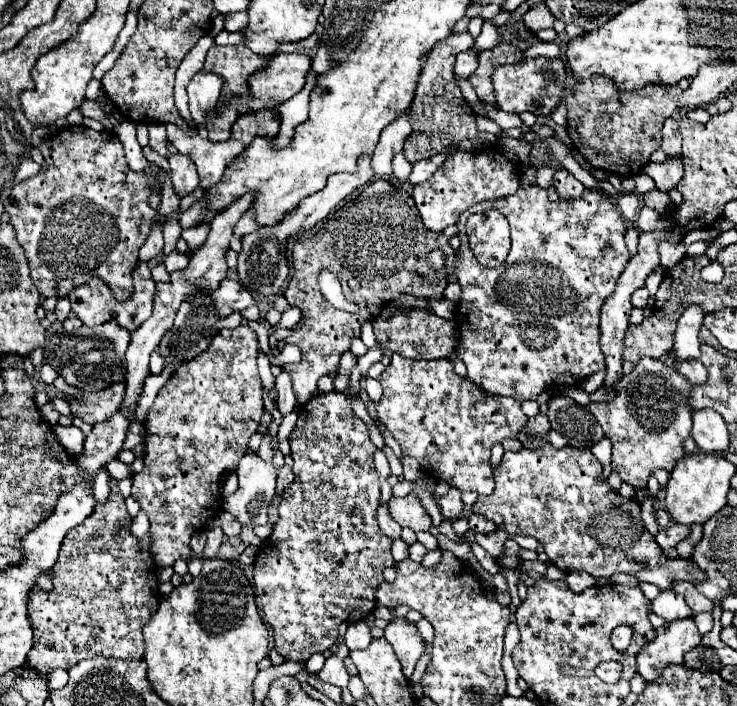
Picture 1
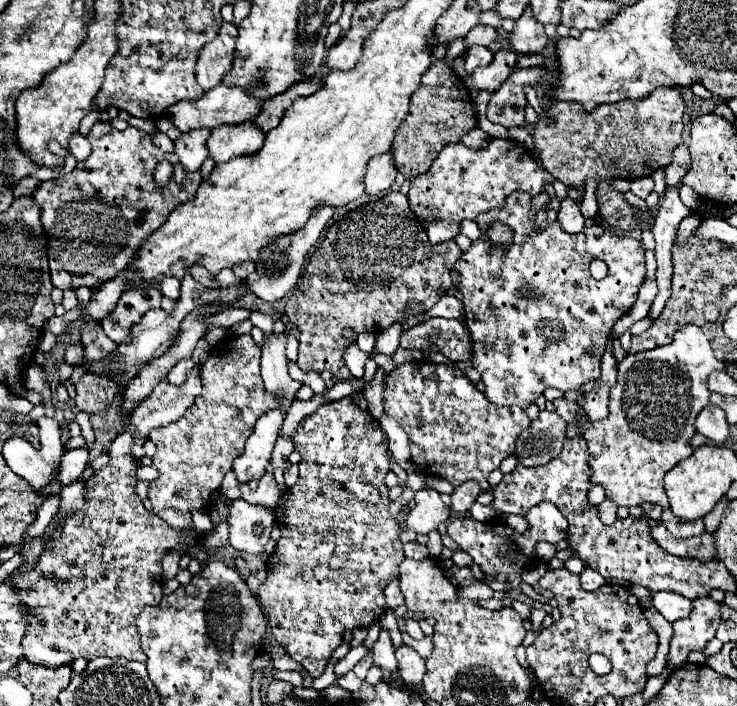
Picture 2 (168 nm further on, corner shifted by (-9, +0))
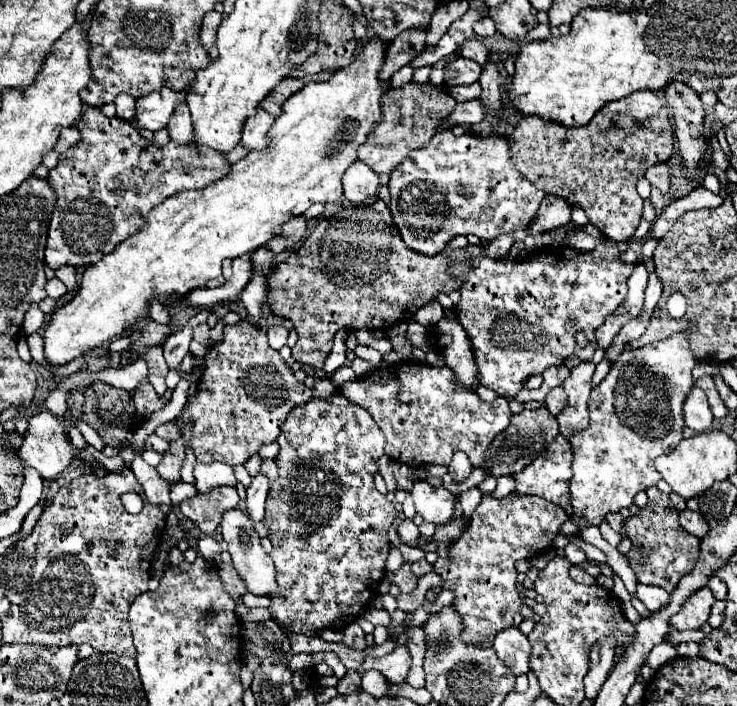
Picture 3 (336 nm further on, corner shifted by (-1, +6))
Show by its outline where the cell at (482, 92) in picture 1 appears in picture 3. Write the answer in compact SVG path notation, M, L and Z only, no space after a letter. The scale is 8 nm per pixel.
M457 56L445 66L445 86L457 86L457 84L473 84L481 76L481 66L473 60L465 60Z

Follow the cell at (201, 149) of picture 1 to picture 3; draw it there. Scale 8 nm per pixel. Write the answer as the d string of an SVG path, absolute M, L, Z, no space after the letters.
M257 110L255 116L251 116L247 122L245 122L245 128L243 128L243 138L241 138L241 144L247 148L247 150L263 150L267 144L269 144L269 128L273 126L275 122L275 116L271 114L265 114L265 110Z

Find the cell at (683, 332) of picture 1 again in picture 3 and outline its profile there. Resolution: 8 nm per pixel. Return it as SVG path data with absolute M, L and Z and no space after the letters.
M681 332L639 350L625 350L603 382L591 390L589 426L571 436L569 442L573 450L571 520L577 530L581 530L581 518L587 526L599 526L607 512L631 506L637 492L661 480L653 460L673 452L683 440L683 402L693 386L691 370L695 364L697 358L689 350L689 338Z

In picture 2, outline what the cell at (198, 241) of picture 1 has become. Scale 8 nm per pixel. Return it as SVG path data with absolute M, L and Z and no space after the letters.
M193 264L189 270L193 278L195 278L195 280L197 280L197 282L199 282L201 285L205 286L205 288L221 288L219 284L214 280L213 276L207 271L207 269L201 265Z

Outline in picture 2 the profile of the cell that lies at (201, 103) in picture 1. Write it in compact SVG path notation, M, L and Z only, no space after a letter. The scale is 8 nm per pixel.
M223 22L217 38L205 44L205 48L199 52L195 80L203 88L203 92L209 92L209 88L219 84L221 78L231 70L235 42L237 42L237 26Z

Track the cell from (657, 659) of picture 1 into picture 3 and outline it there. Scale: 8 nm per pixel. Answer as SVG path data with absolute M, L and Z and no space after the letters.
M701 588L697 590L681 608L681 612L677 612L671 618L671 624L677 630L699 630L701 624L707 622L709 618L709 610L713 606L715 598L711 594L709 588Z

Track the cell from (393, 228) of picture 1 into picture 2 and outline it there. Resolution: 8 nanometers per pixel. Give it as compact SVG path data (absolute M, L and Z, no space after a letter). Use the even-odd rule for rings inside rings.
M391 190L377 200L361 204L359 208L339 218L327 230L327 236L321 240L317 250L311 254L307 268L301 276L301 284L297 284L285 304L289 324L297 328L299 368L303 372L331 372L335 380L349 380L351 374L343 361L343 355L345 348L356 341L358 334L379 334L381 328L389 328L401 318L401 310L405 310L405 304L409 300L423 302L423 308L429 310L443 296L443 290L451 288L451 260L457 262L457 254L451 252L447 246L453 244L429 244L423 224L417 220L417 216L413 216L407 196L399 190ZM345 326L351 326L354 331L349 339L341 336L341 330Z

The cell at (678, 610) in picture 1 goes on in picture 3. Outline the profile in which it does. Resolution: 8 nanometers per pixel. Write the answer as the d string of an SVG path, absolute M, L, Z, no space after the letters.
M637 584L637 592L635 596L645 604L647 610L657 612L659 608L663 608L669 602L669 594L657 586L647 586L647 584Z

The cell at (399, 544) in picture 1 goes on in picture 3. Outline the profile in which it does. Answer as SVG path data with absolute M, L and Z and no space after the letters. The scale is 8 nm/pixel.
M403 520L401 524L399 524L399 538L401 538L401 542L405 542L405 544L409 544L409 542L413 542L413 540L417 540L419 538L419 528L413 524L413 520Z

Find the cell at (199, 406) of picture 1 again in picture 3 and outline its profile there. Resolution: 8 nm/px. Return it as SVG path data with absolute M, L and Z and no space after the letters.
M249 320L225 326L223 340L209 348L205 356L205 372L197 396L185 404L183 414L175 420L183 430L183 438L171 442L171 450L163 454L163 462L157 470L167 482L177 482L179 468L185 460L185 444L193 446L197 462L211 464L221 460L231 466L243 465L263 444L275 442L281 424L295 406L311 398L329 398L333 394L337 394L337 388L329 376L317 380L313 388L299 382L289 364L269 346L265 330L249 326Z

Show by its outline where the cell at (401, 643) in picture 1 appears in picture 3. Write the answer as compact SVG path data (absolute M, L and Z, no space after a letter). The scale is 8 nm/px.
M397 646L387 656L380 658L367 656L358 672L362 676L362 672L367 670L379 670L389 684L403 684L403 682L407 682L409 668L411 668L411 656L409 656L407 648Z

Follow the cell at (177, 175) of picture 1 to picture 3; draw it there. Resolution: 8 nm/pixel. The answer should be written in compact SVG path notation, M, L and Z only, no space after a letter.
M177 106L177 114L173 114L173 122L169 122L169 134L175 144L189 144L193 126L191 126L191 116L187 106Z

